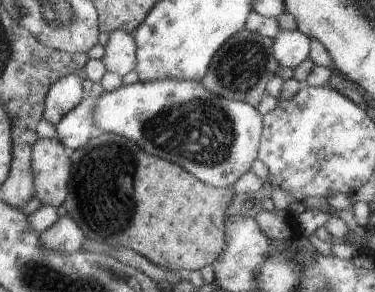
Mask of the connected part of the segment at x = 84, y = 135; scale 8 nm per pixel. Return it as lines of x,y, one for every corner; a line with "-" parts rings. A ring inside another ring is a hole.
100,82
95,83
86,93
82,103
67,113
56,126
55,138
68,149
74,150
84,147
89,139
96,137
100,131
94,123
94,107
98,99
104,95

